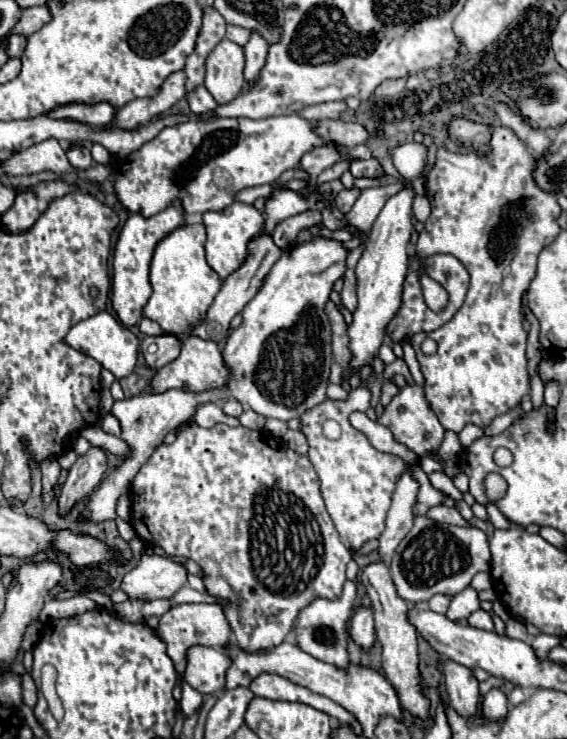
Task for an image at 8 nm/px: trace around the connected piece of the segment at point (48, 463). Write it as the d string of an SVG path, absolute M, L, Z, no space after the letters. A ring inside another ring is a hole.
M45 458L45 460L41 460L39 462L39 468L41 468L41 472L43 472L43 502L45 504L51 504L53 502L53 486L57 484L57 480L59 480L59 470L61 470L61 466L59 466L59 462L55 460L55 458Z

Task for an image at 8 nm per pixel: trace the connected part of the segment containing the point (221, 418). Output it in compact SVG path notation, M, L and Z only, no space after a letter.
M203 404L201 408L197 408L195 410L195 414L187 420L187 422L183 422L183 426L185 424L197 424L197 426L201 426L201 428L211 428L211 426L215 426L215 424L219 424L219 422L223 422L223 424L227 424L227 426L239 426L239 420L237 418L229 418L229 416L225 416L223 414L223 410L217 406L217 404Z

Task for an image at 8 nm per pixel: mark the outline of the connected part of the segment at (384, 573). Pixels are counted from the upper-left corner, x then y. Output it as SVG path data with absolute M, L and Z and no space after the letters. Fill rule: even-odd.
M371 562L363 566L361 570L361 582L367 588L367 596L373 604L375 612L375 630L383 646L383 668L387 680L393 684L393 688L399 694L399 702L405 710L409 710L413 716L419 716L427 722L429 720L429 700L421 690L421 678L419 678L419 654L417 654L417 630L409 622L409 606L401 596L397 596L397 588L393 584L393 578L389 574L389 566L381 562Z

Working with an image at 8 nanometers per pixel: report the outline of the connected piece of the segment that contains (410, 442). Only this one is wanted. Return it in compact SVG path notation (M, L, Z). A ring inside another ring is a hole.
M405 384L403 388L399 388L399 392L393 396L393 400L385 406L383 414L377 416L377 422L387 426L393 432L395 442L403 444L417 458L423 458L429 452L437 450L441 446L443 434L445 434L445 428L437 420L435 412L429 408L429 400L425 400L425 390L419 384Z

